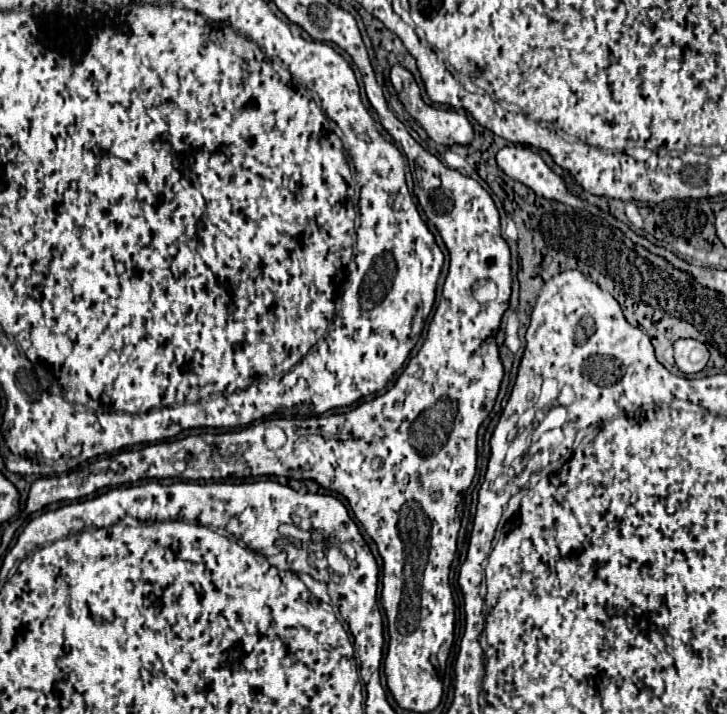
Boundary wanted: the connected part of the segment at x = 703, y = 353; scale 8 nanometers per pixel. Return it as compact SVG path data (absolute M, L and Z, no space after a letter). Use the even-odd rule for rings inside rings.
M679 338L673 344L673 358L675 366L685 374L697 374L705 368L709 360L709 352L705 344L691 340L691 338Z

